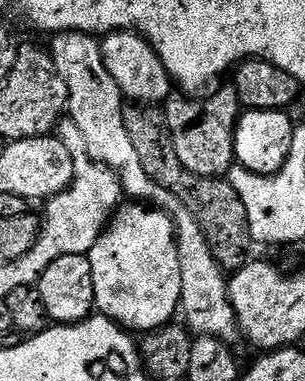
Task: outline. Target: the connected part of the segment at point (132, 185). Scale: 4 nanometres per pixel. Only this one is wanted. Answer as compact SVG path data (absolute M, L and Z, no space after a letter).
M59 32L51 40L54 41L48 44L48 51L54 57L54 68L62 78L64 92L68 97L68 116L70 112L83 142L86 143L87 154L92 159L99 160L107 169L116 170L123 193L131 201L145 202L167 213L174 222L182 275L180 312L181 315L186 315L185 327L199 337L213 336L216 340L229 341L229 336L235 335L236 321L230 305L227 277L222 277L222 272L214 261L214 252L210 249L211 241L198 225L197 218L184 207L177 196L172 195L164 186L154 183L144 170L140 154L136 154L136 146L132 146L132 138L126 129L127 117L122 116L122 91L120 86L116 86L116 78L108 74L99 37L84 32Z

